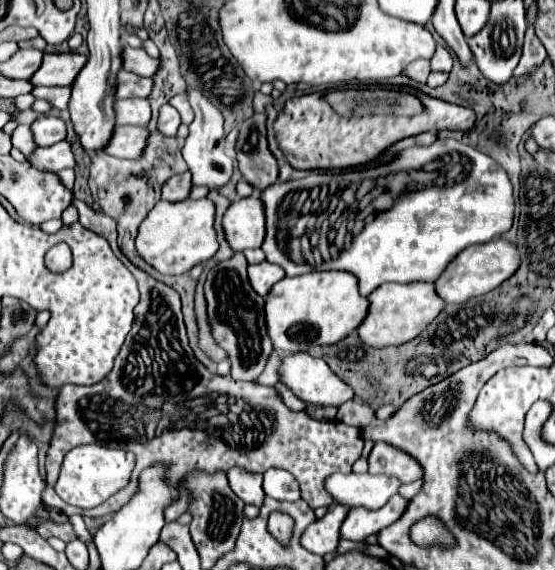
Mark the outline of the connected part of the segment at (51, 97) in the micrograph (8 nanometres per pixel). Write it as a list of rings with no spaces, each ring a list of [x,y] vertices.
[[[38,86],[36,90],[32,90],[32,94],[36,98],[42,98],[42,100],[48,100],[54,108],[68,108],[68,100],[70,100],[70,94],[72,94],[72,88],[70,86],[52,86],[52,88],[44,88],[44,86]]]

